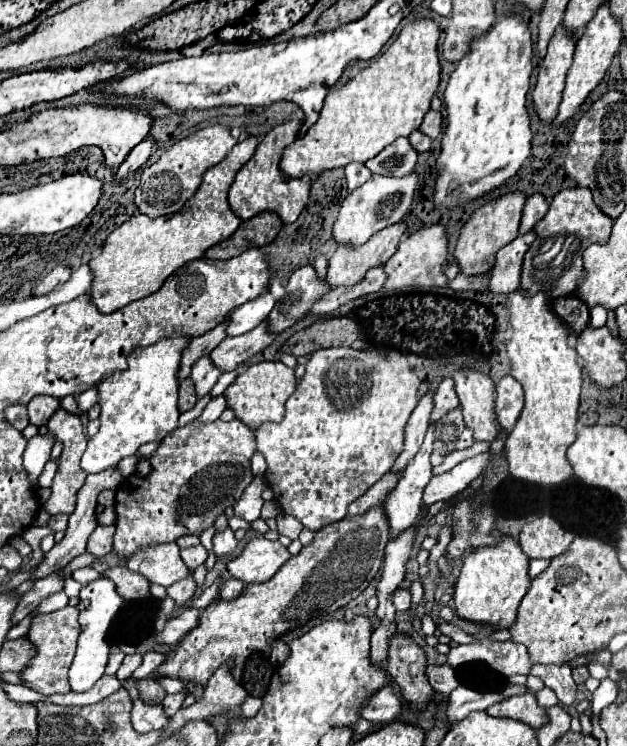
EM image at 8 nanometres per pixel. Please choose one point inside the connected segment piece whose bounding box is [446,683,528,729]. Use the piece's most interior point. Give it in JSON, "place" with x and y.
{"place":[463,701]}

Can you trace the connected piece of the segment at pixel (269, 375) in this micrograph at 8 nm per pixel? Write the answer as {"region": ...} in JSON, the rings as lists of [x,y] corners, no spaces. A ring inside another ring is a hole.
{"region":[[[262,361],[250,365],[244,373],[238,375],[238,379],[224,391],[228,399],[228,407],[234,409],[236,417],[240,417],[242,423],[246,423],[250,429],[258,429],[262,423],[268,421],[282,421],[284,417],[284,403],[294,393],[296,387],[294,369],[282,365],[280,361]]]}

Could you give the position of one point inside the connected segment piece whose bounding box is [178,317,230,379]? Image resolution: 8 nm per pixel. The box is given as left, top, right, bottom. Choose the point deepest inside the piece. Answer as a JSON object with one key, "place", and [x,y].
{"place":[206,343]}

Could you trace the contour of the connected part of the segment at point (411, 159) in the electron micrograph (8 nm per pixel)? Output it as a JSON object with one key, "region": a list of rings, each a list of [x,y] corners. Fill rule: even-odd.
{"region":[[[398,137],[398,141],[382,149],[374,159],[366,161],[366,167],[378,175],[404,177],[414,169],[416,159],[418,159],[418,151],[410,145],[410,141],[406,137]]]}

